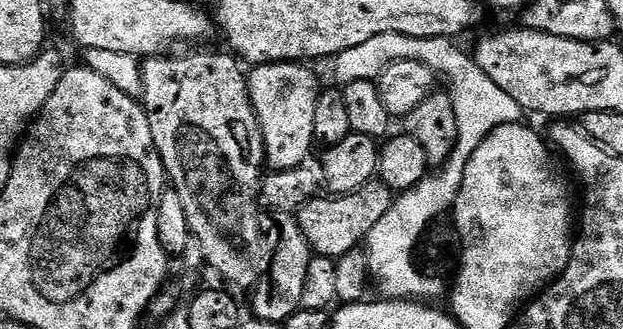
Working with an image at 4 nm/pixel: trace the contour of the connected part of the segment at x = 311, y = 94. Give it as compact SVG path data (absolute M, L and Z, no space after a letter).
M299 61L264 63L250 72L247 81L247 91L263 134L265 163L276 171L304 166L315 143L313 112L317 110L321 87L315 84L315 75L307 67L310 66Z

